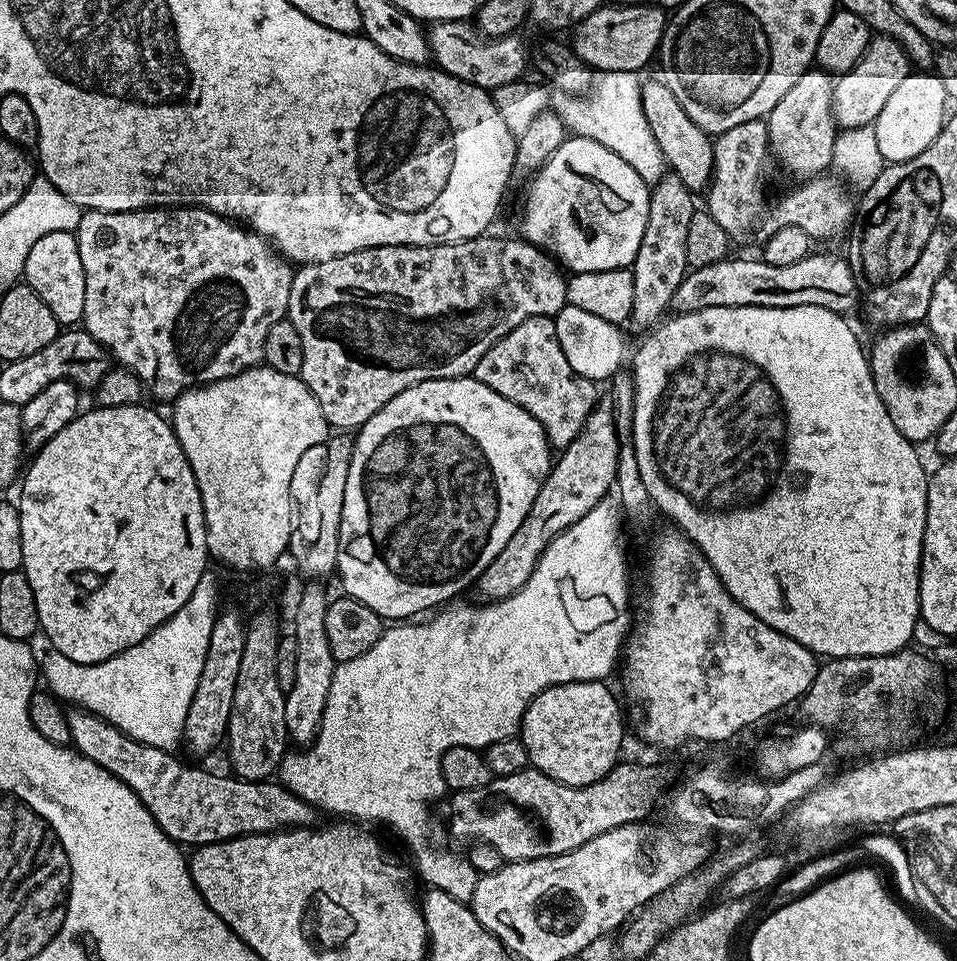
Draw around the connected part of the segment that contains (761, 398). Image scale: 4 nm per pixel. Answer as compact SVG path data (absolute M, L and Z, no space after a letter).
M710 306L706 310L682 312L665 319L659 326L653 327L648 336L636 348L636 357L632 360L630 371L636 392L633 400L633 436L634 454L638 458L638 474L642 474L642 482L646 482L646 490L650 494L653 505L660 508L666 515L672 516L671 523L706 554L710 566L718 574L722 586L738 601L750 614L762 618L766 626L786 634L794 642L806 646L820 658L839 658L841 656L889 656L895 652L905 651L916 632L916 624L920 620L920 555L924 545L924 531L926 530L926 510L928 509L928 481L929 473L924 473L924 464L916 453L917 445L898 434L898 426L890 422L890 414L886 414L886 406L874 386L872 365L866 355L866 348L860 345L856 332L847 324L845 317L839 312L831 312L822 306L794 306L793 308L759 308L758 306Z

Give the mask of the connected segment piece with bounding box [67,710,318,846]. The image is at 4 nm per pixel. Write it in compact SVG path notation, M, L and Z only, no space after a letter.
M72 710L67 715L75 751L130 786L154 822L181 846L217 844L239 836L283 832L285 828L310 828L317 823L318 809L279 782L242 780L235 774L219 776L204 768L191 768L171 751L146 746L92 712Z

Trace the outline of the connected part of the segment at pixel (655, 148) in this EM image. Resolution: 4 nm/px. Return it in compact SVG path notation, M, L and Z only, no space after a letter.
M601 72L590 91L583 96L553 95L551 107L562 118L565 129L573 136L585 136L618 154L649 186L666 174L666 163L658 141L650 130L642 106L641 77L635 72Z

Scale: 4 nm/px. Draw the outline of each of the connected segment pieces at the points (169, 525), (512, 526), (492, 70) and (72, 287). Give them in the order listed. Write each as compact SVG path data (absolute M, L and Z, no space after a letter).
M143 403L117 408L93 407L92 412L81 411L50 442L46 442L35 453L32 465L27 465L22 476L20 488L20 521L22 522L22 562L26 578L34 590L34 602L38 602L39 631L48 635L53 649L66 654L74 662L100 664L103 660L114 658L122 650L142 642L158 626L162 626L194 594L194 586L202 578L210 564L208 554L208 531L204 525L204 511L200 497L200 485L197 484L190 462L172 433L172 425L164 420L152 408L144 408Z
M460 376L457 380L427 380L402 390L402 394L390 398L390 402L375 412L354 436L350 474L346 478L346 498L342 506L340 549L336 559L338 577L344 583L343 591L358 602L370 606L370 610L388 622L404 622L424 614L419 612L427 608L436 610L455 601L459 592L466 591L468 587L469 591L479 581L486 566L490 566L490 562L502 554L502 546L510 542L514 530L522 526L532 509L534 498L538 498L542 482L552 471L553 463L554 452L542 425L529 412L522 410L522 406L510 402L510 398L502 398L502 394L490 390L490 386L478 382L472 376Z
M438 20L427 29L428 50L435 67L445 76L452 76L461 84L473 84L481 90L493 90L514 83L525 75L530 52L519 35L483 36L475 23L468 20Z
M58 231L54 234L46 234L46 238L38 238L38 242L34 242L30 254L26 257L22 280L32 287L34 294L38 294L42 302L46 302L50 314L54 314L54 318L62 326L74 326L83 319L85 271L82 270L82 260L79 257L77 240L73 233Z

